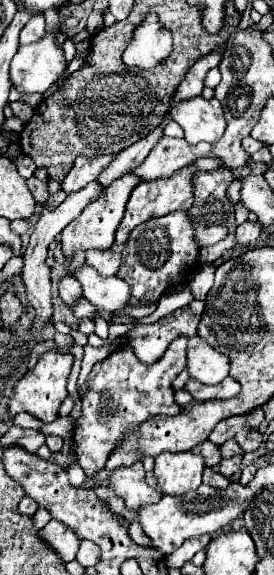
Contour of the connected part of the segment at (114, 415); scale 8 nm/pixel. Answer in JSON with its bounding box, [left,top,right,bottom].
[72,337,186,477]

